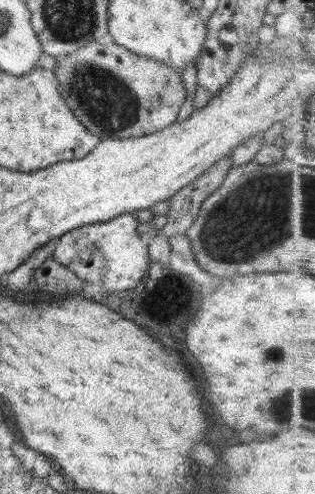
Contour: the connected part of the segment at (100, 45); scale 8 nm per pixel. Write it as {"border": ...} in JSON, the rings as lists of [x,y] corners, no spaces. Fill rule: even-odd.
{"border":[[[90,41],[76,52],[68,53],[54,67],[54,74],[60,83],[60,94],[67,107],[79,122],[97,138],[128,139],[161,132],[176,122],[181,105],[185,103],[187,90],[181,72],[153,58],[137,55],[115,42]]]}

